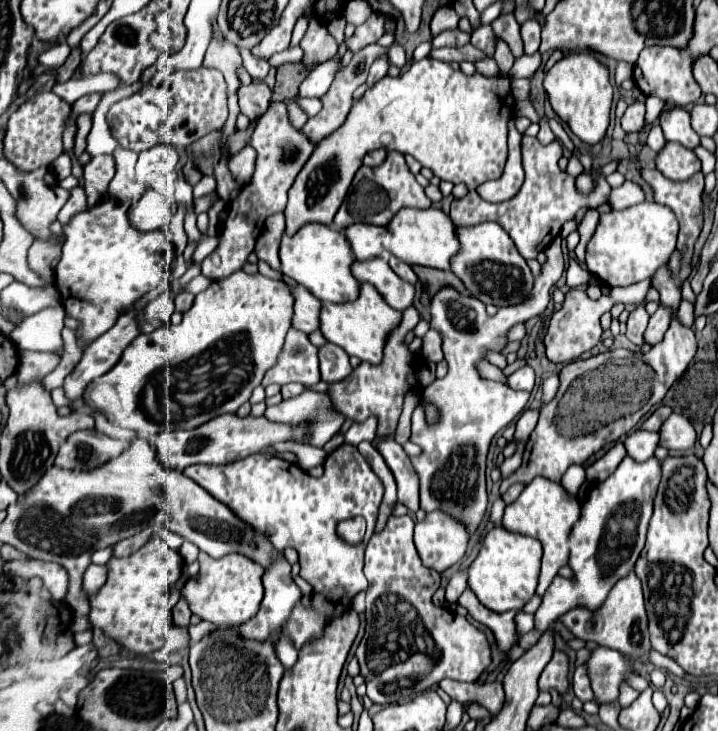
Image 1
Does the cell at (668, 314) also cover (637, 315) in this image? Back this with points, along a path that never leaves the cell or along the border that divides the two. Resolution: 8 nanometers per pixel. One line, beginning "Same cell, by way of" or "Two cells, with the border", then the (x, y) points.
Two cells, with the border (646, 346), (646, 340), (644, 335), (647, 331), (650, 315)

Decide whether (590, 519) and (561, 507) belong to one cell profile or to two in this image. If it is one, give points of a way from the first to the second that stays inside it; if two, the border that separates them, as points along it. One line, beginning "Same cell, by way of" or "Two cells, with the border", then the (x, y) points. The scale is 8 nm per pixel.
Two cells, with the border (568, 564), (570, 558), (570, 548), (568, 543), (569, 536), (572, 527), (579, 521), (582, 512), (581, 501)

